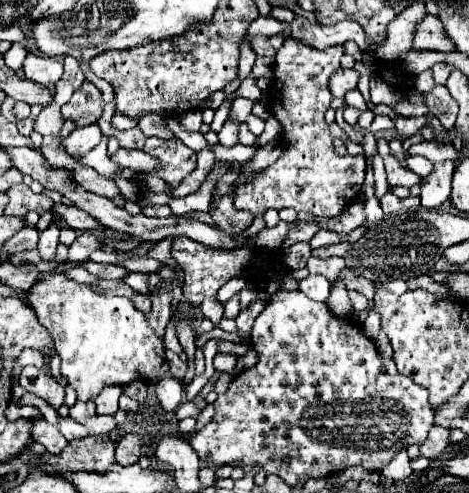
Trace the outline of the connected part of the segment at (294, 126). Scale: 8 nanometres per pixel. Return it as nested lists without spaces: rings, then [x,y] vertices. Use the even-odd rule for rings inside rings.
[[[291,36],[283,40],[273,66],[273,84],[267,90],[267,104],[283,128],[283,152],[275,164],[259,170],[251,182],[237,186],[233,200],[237,210],[247,210],[257,218],[269,208],[293,208],[333,218],[359,196],[365,178],[365,156],[339,156],[329,126],[323,120],[323,112],[333,98],[329,78],[333,70],[341,68],[343,54],[343,46],[317,50],[307,48]]]

